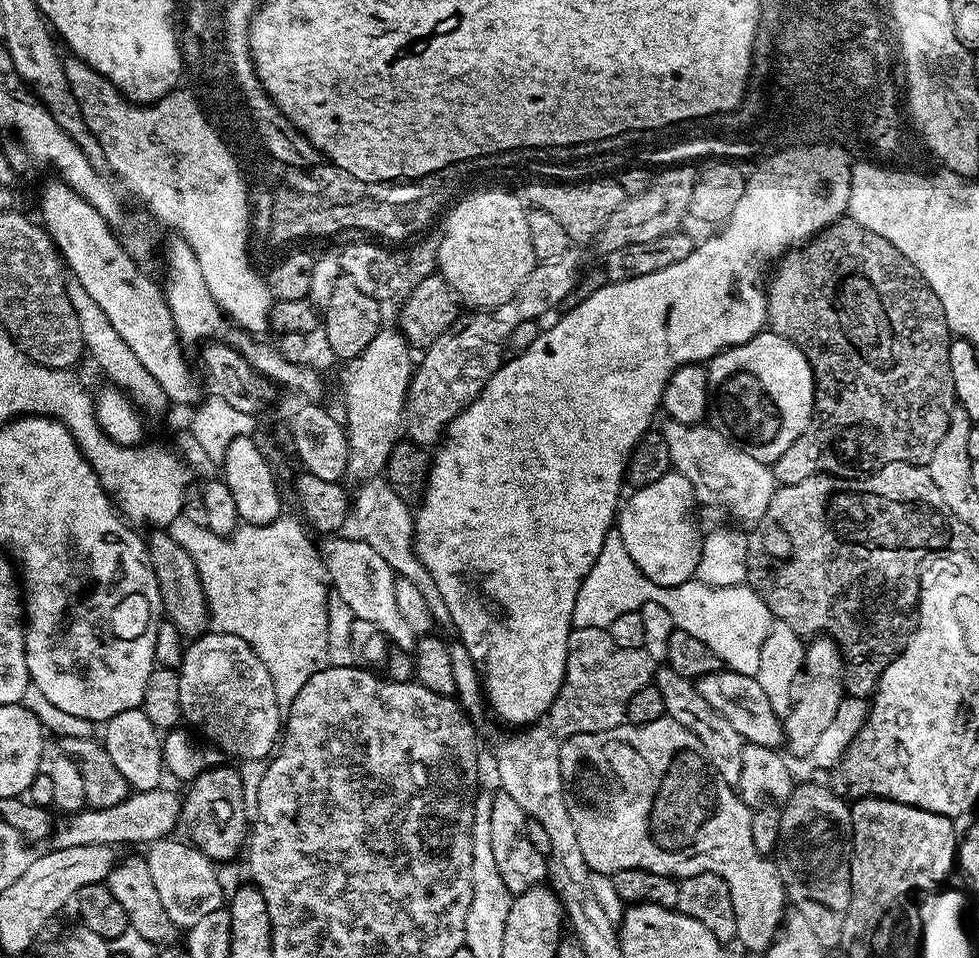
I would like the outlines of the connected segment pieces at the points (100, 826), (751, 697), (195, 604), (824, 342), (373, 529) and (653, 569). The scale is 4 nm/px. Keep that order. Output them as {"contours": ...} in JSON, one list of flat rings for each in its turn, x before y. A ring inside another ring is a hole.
{"contours":[[[159,786,145,792,133,791,124,801,106,809,85,807,73,813,66,824,57,827,50,837,52,848,70,846,92,846,94,844,141,844,147,846,153,840,162,840,173,835,172,832,182,820,182,800,166,786]],[[717,670,699,677,695,686,698,694,702,694,702,698,706,698,706,702,710,702,710,706,714,706,714,710,718,710,718,714,722,714,722,718,726,718,726,722,730,722,730,726,734,726,734,730,738,730,747,743,775,749,781,747,784,740,781,717,770,706,770,700,766,698,762,686,758,686,755,676]],[[153,531,152,537,147,537,146,547,148,561,152,564,154,574,158,578,160,599,167,619,180,631,184,638,203,636,210,624,208,614,208,599,200,581,198,570,186,550,174,542,167,531]],[[841,218,833,221,827,228,821,229,803,246,790,250,790,260,786,258,786,264,778,264,775,271,771,273,772,281,767,281,766,284,767,323,771,331,779,332,781,336,794,342,794,346,798,346,802,354,806,354,812,367,812,377,816,383,816,400,812,404,812,419,808,421,806,430,792,443,790,450,782,454,782,458,778,458,770,465,777,485,802,482,802,478,817,474,833,476,868,474,894,462,923,465,934,454,938,442,942,442,942,438,948,432,954,417,952,407,955,409,958,401,954,390,954,378,950,374,950,358,948,357,950,333,946,326,944,311,940,300,930,290,928,283,920,277,919,270,896,247,886,242,886,238,866,230,851,218]],[[369,478,357,488,360,489,356,492,356,498,354,494,354,499,350,504,350,516,354,524,356,520,355,535,359,539,365,540,381,558,386,558,386,562,399,579,411,582,416,587,422,594,422,599,426,601,426,607,430,610,433,621,437,625,451,625,450,610,446,606,438,586,434,586,434,578,430,578,426,566,420,561,420,555,416,552,414,512,409,501,398,498,398,494,392,489,391,483,384,478]],[[670,470,662,478,635,489,631,494,633,496,623,501,618,512,618,529,630,557,637,563,638,569,642,570,642,574,658,586,679,588,681,584,688,583,695,577,702,543,702,531,692,517,694,497,690,482,683,474]]]}

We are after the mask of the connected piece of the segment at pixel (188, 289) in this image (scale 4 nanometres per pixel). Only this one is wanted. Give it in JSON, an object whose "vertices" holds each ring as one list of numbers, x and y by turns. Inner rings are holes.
{"vertices":[[172,238,168,244,168,277,162,280,164,301,172,315,176,335,185,345,201,342,212,342,222,338,223,343,231,345,251,364,252,368,265,379,271,380,275,385,280,385,300,392,308,400,318,400,324,390,319,374,307,363,289,362,283,358,279,349,272,343,256,342,249,333,243,330,231,330,220,307,214,302,210,290,206,290,206,278,202,278,202,270,198,266,198,258,194,258,194,252,185,240]]}

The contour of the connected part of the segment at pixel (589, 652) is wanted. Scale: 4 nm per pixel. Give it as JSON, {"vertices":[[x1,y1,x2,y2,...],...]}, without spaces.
{"vertices":[[575,628,568,634,568,653,564,667,564,681,546,713,547,727,558,738,573,736,579,732,601,732,625,723,626,706,637,690,642,690,653,679,654,668,647,653,638,648,618,646,608,631,602,628]]}

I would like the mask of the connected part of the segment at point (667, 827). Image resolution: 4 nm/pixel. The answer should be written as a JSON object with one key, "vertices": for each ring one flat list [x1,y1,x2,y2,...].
{"vertices":[[696,740,676,748,669,757,668,764,665,764,664,772,660,772,656,788,652,788,652,800,648,800,648,811,645,812,647,839,660,852,684,852,684,842,688,840,688,836,684,836,684,824,696,824,698,832,702,824,710,824,714,816,720,816,720,810,716,806,720,804,718,792,724,790,727,784,714,775,702,742]]}

